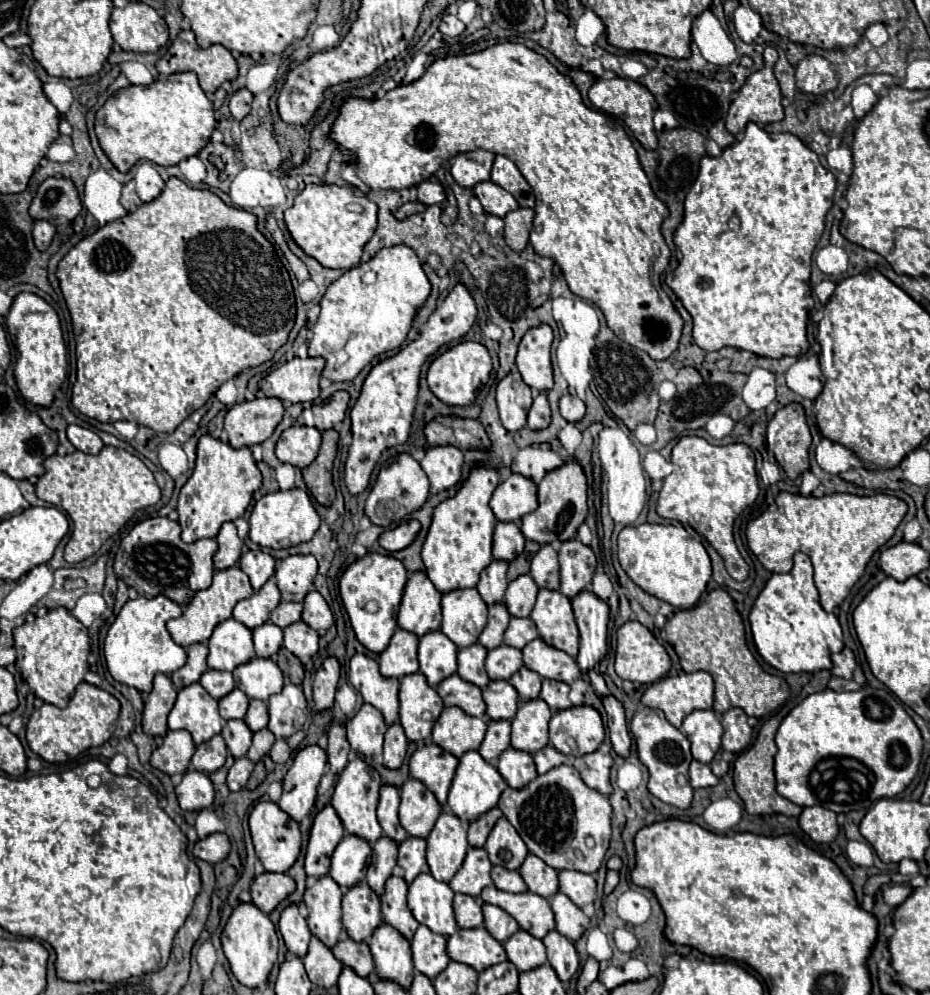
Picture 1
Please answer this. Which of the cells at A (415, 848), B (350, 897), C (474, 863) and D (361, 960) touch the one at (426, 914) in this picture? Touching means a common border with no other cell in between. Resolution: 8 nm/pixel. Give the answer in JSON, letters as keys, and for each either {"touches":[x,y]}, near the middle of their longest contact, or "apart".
{"A":{"touches":[418,875]},"B":"apart","C":{"touches":[451,888]},"D":"apart"}

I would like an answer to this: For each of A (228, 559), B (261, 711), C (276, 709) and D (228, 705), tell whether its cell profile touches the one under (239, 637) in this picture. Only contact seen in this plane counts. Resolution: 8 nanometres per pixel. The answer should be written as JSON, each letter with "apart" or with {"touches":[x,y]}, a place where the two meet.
{"A":"apart","B":"apart","C":"apart","D":"apart"}

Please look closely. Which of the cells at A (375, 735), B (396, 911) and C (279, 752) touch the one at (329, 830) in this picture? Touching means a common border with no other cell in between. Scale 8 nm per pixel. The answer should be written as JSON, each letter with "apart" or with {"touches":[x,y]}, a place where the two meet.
{"A":"apart","B":"apart","C":"apart"}

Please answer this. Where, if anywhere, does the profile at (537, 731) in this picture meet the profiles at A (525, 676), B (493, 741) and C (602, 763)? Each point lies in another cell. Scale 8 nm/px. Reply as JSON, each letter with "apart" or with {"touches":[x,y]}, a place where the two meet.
{"A":{"touches":[529,700]},"B":{"touches":[510,733]},"C":"apart"}

